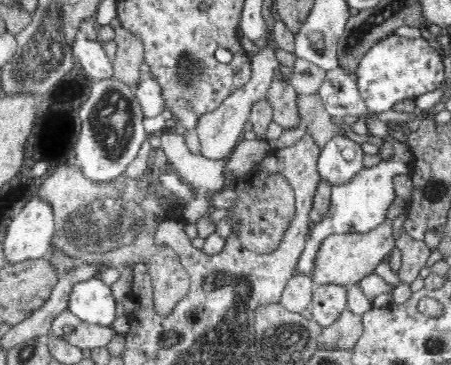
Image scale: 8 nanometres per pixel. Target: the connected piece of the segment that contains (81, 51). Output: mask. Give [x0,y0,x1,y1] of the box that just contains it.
[71,34,114,80]

